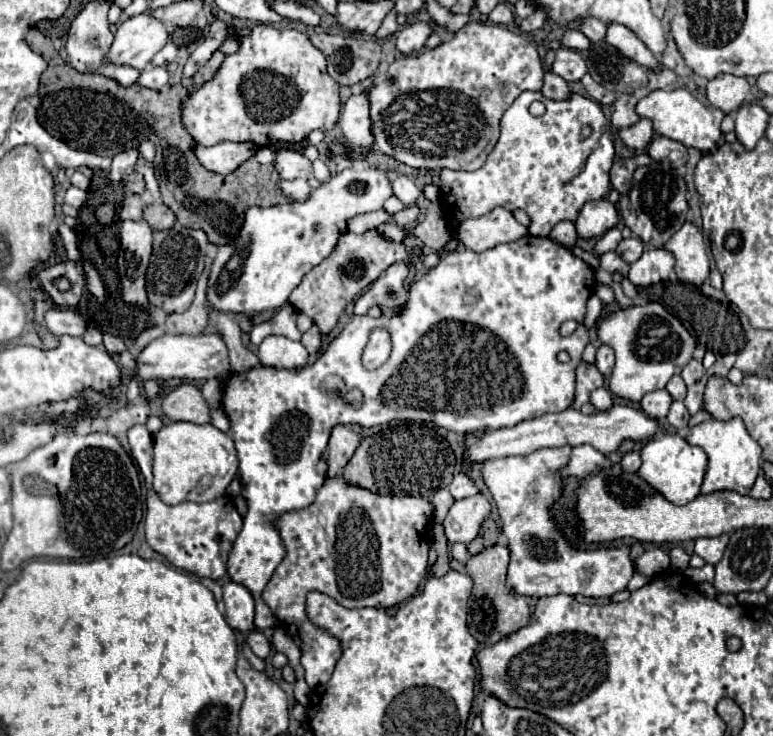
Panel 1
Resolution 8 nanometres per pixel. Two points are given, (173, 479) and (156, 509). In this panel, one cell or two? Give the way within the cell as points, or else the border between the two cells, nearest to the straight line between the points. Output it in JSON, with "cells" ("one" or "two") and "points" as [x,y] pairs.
{"cells":"two","points":[[153,446],[152,474],[154,478],[152,484],[161,501],[167,505],[178,505],[185,501],[206,503]]}

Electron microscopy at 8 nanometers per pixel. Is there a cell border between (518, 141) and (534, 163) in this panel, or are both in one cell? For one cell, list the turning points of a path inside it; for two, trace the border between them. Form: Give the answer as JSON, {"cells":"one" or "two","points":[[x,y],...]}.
{"cells":"one","points":[[532,160]]}

